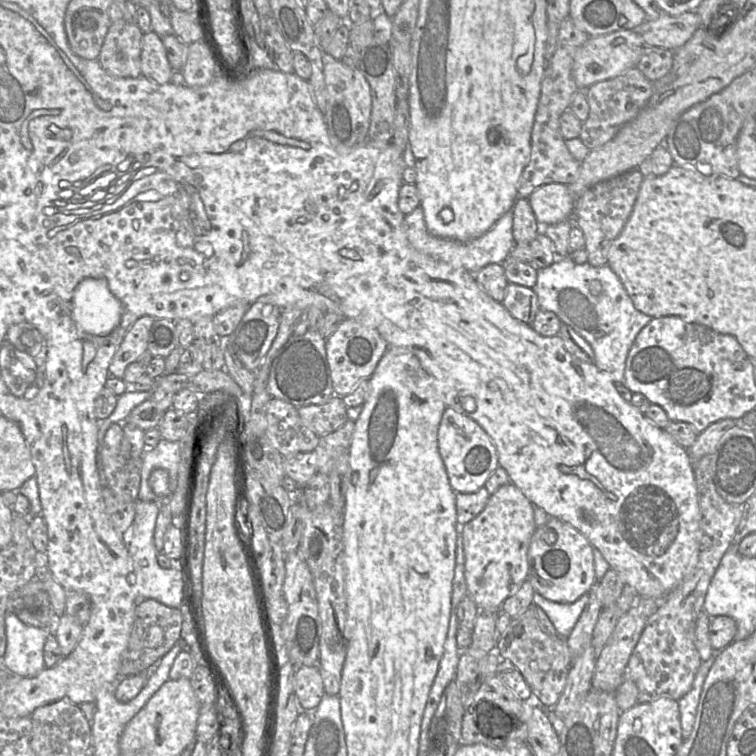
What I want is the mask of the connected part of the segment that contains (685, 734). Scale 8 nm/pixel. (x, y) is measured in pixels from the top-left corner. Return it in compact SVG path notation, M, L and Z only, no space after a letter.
M715 655L709 660L702 661L691 690L678 700L682 737L684 740L689 738L693 730L703 685L714 661Z

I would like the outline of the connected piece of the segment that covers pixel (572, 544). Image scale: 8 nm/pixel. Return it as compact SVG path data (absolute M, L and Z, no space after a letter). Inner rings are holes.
M550 517L534 532L528 549L528 564L528 580L534 590L554 602L575 602L597 581L592 545L576 528L555 517Z

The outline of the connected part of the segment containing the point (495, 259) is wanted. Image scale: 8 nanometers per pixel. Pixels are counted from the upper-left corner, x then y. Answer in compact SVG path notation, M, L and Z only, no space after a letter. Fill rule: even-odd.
M420 205L411 214L404 217L404 224L408 241L417 251L434 260L443 261L454 268L463 268L471 274L477 273L488 264L502 264L509 257L515 245L512 210L506 212L485 234L468 242L443 239L431 235L426 228L423 210Z

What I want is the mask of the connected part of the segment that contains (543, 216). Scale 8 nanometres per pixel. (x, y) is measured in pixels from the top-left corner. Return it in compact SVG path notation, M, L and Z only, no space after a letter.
M557 183L543 185L537 188L528 199L536 220L541 226L557 224L566 219L573 220L576 201L567 185Z

